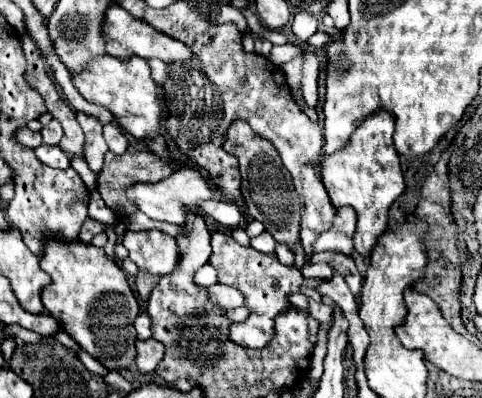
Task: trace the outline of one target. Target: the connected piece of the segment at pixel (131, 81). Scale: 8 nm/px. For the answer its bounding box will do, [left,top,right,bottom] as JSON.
[73,55,165,139]

